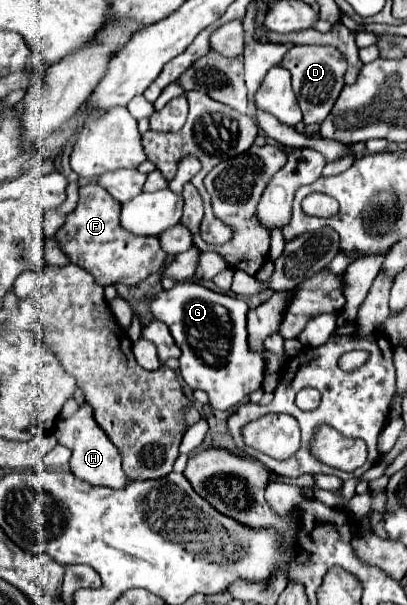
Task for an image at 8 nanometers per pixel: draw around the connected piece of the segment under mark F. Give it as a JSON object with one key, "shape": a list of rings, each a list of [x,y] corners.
{"shape":[[[97,182],[79,188],[79,204],[75,212],[67,216],[67,222],[57,232],[59,246],[69,256],[69,260],[77,266],[83,266],[99,286],[109,284],[127,284],[133,286],[147,276],[159,272],[167,260],[167,254],[159,246],[159,238],[143,238],[135,236],[123,226],[119,226],[119,210],[121,204],[103,190]]]}

